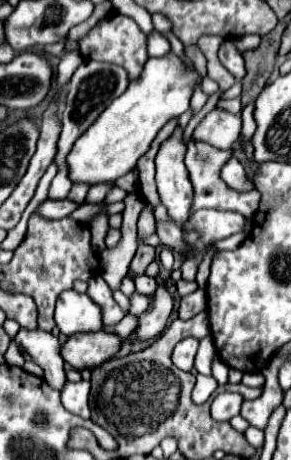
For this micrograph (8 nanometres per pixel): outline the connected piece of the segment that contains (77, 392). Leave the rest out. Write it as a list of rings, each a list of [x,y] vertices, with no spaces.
[[[66,381],[62,391],[62,405],[74,413],[80,415],[84,419],[90,419],[90,405],[88,405],[88,395],[90,395],[90,381],[78,381],[78,383],[70,383]]]

